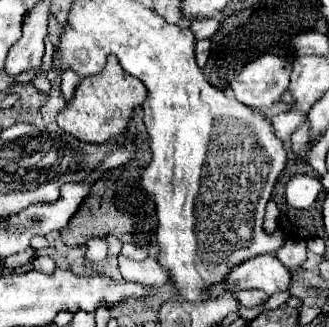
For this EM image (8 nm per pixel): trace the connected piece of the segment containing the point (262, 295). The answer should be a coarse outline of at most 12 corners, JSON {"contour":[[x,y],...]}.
{"contour":[[240,290],[234,296],[240,306],[260,306],[268,300],[262,290]]}

